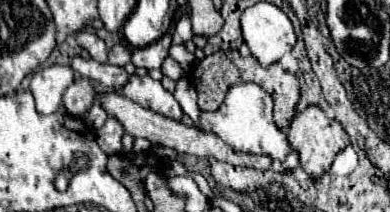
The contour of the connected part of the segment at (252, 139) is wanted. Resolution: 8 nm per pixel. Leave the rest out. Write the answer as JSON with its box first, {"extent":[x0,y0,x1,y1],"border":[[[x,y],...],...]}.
{"extent":[199,83,291,161],"border":[[[245,83],[239,87],[231,87],[227,91],[225,101],[217,111],[201,111],[199,123],[205,131],[213,131],[235,151],[247,151],[257,155],[269,155],[275,161],[283,161],[291,151],[287,141],[287,133],[275,125],[273,119],[273,99],[267,91],[263,91],[255,83]]]}

